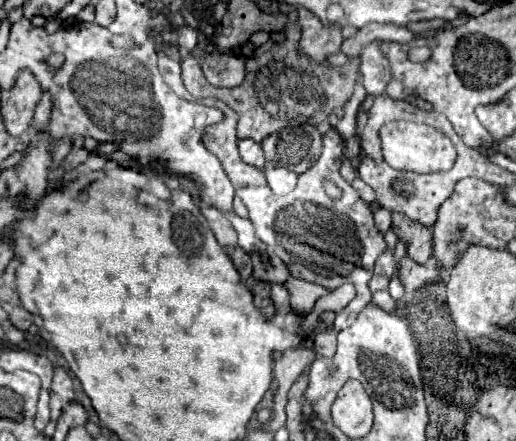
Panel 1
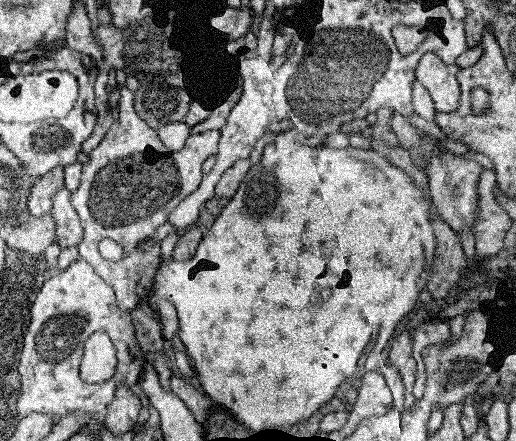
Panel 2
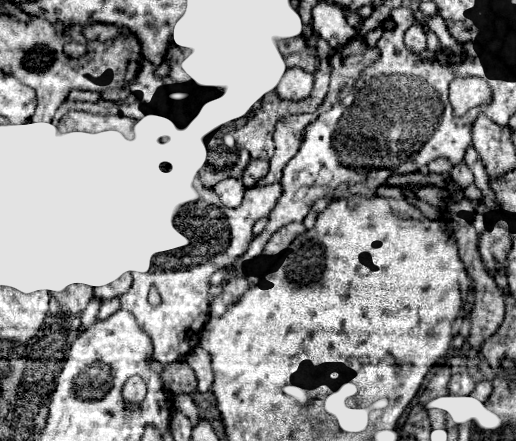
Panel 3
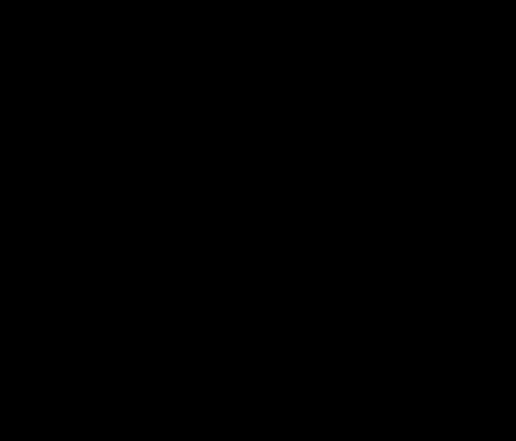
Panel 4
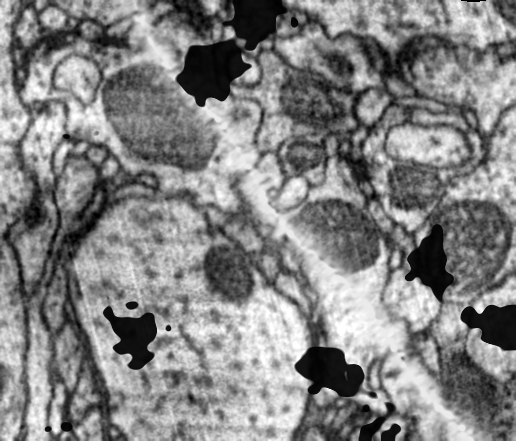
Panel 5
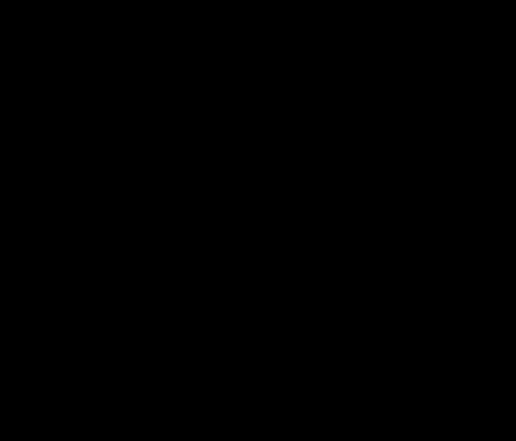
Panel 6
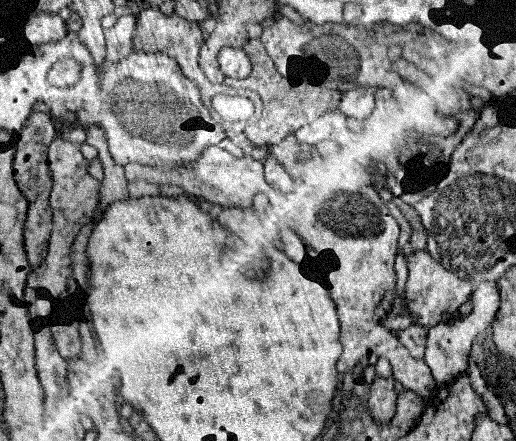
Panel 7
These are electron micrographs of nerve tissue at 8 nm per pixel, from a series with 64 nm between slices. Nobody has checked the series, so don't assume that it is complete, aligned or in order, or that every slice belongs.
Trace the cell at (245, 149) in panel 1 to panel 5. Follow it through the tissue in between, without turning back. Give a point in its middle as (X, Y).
(272, 175)

